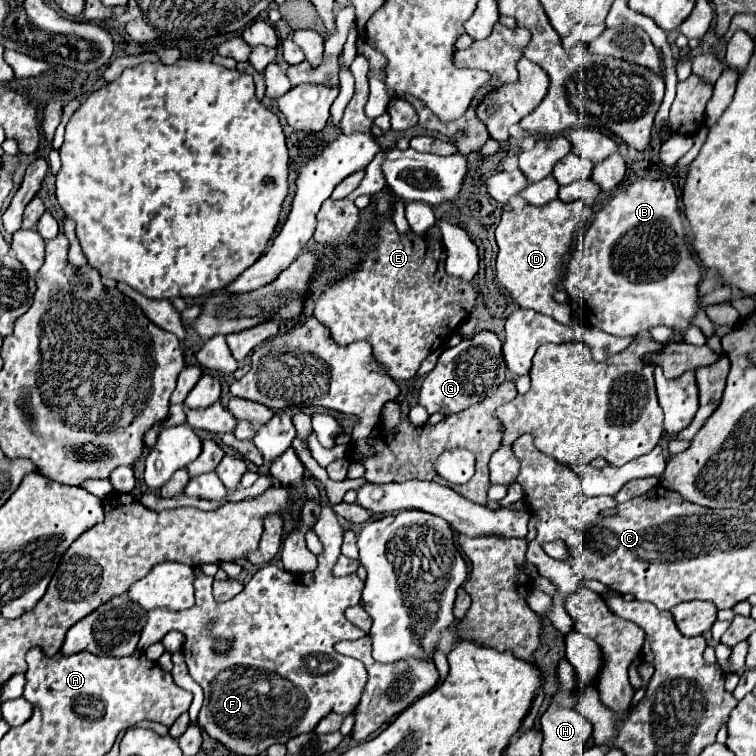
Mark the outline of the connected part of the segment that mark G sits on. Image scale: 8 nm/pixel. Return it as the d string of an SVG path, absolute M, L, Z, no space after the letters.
M479 331L473 337L465 337L459 345L445 349L435 369L425 377L419 389L419 405L427 409L429 415L453 415L459 413L485 397L493 395L503 381L507 381L507 365L503 361L503 343L491 331Z

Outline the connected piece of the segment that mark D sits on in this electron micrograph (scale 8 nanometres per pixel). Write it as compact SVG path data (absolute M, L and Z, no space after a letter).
M559 199L551 201L545 207L525 205L523 211L505 211L501 221L495 229L499 253L497 253L497 281L499 287L505 289L519 307L535 309L539 313L551 315L559 323L571 325L573 311L569 303L557 303L553 293L561 277L565 275L565 255L571 251L573 233L579 229L581 223L593 217L593 209L587 207L583 201L563 203Z

